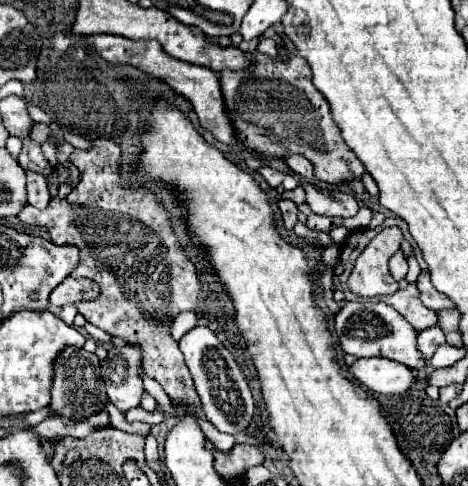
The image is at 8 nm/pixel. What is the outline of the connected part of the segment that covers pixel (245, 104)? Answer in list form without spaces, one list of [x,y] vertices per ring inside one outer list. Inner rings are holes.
[[[258,54],[256,64],[252,64],[248,70],[242,72],[222,72],[222,94],[226,102],[226,110],[230,114],[230,120],[234,122],[234,128],[238,130],[238,138],[244,144],[244,150],[248,152],[260,152],[270,156],[290,156],[290,154],[302,154],[310,162],[314,162],[314,172],[320,180],[328,184],[338,184],[342,180],[348,180],[350,176],[362,176],[364,166],[358,162],[354,152],[346,146],[342,140],[342,134],[332,120],[330,106],[322,94],[318,94],[316,86],[312,84],[312,70],[308,62],[300,56],[292,56],[290,60],[272,60],[266,54]]]

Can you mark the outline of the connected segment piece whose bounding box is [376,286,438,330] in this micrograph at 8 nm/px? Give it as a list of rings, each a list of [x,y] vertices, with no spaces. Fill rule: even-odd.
[[[406,286],[402,290],[398,290],[396,294],[380,296],[376,300],[394,306],[406,320],[410,320],[410,324],[416,330],[424,330],[426,326],[434,326],[438,322],[438,314],[422,304],[418,286]]]

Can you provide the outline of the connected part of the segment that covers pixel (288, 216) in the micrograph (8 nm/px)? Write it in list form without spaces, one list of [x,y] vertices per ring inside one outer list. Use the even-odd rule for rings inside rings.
[[[280,200],[278,202],[280,206],[280,212],[282,212],[282,222],[284,222],[284,228],[292,230],[294,224],[298,222],[298,206],[292,202],[292,200]]]

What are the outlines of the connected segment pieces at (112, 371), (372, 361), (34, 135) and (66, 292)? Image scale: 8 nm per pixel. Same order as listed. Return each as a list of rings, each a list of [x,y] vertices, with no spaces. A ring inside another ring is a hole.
[[[126,344],[122,348],[110,348],[108,356],[102,360],[102,378],[106,382],[106,392],[110,402],[128,412],[140,406],[144,394],[142,382],[142,348],[138,344]]]
[[[360,358],[350,366],[350,374],[368,390],[386,396],[404,396],[418,382],[414,370],[388,358]]]
[[[34,124],[32,128],[30,128],[30,140],[34,140],[34,142],[44,142],[44,140],[48,140],[48,136],[50,136],[50,128],[46,126],[46,124]]]
[[[66,278],[66,282],[60,282],[54,292],[50,294],[52,306],[64,306],[78,300],[96,300],[100,294],[100,288],[90,278]]]

